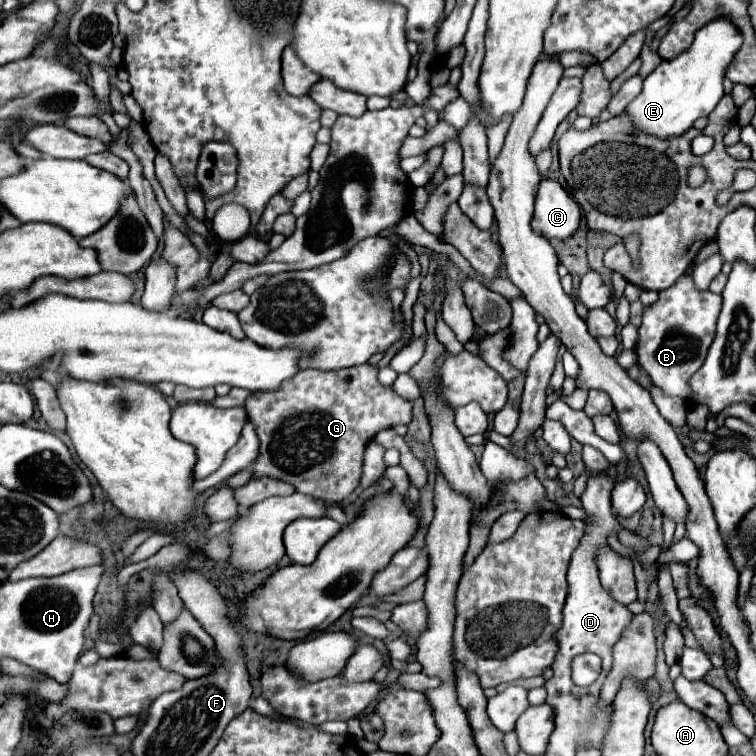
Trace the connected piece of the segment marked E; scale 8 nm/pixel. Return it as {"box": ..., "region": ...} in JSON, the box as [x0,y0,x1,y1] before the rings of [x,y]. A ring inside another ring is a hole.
{"box":[626,18,742,140],"region":[[[722,18],[712,20],[710,24],[706,24],[704,28],[700,28],[696,32],[696,40],[690,46],[690,50],[686,50],[682,56],[676,56],[674,60],[662,60],[662,64],[644,80],[644,88],[642,92],[626,106],[626,114],[630,118],[630,124],[638,130],[644,132],[648,136],[656,136],[662,140],[668,140],[672,136],[682,136],[684,132],[688,132],[692,128],[692,124],[702,118],[708,116],[716,102],[724,96],[724,88],[722,88],[722,78],[726,74],[726,66],[728,62],[732,62],[736,50],[740,50],[742,46],[742,36],[738,34],[738,30],[734,28],[732,22],[724,22]]]}

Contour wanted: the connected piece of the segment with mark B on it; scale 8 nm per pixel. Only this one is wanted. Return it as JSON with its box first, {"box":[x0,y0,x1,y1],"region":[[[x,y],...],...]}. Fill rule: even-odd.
{"box":[636,274,722,400],"region":[[[682,274],[678,278],[678,282],[674,282],[674,286],[660,292],[658,302],[652,304],[648,310],[644,310],[644,320],[642,320],[642,326],[638,328],[638,342],[636,342],[638,366],[646,370],[652,384],[662,386],[662,390],[666,390],[666,394],[670,394],[670,396],[680,396],[680,398],[690,400],[692,390],[690,390],[688,382],[690,382],[692,374],[706,360],[708,348],[716,334],[716,320],[718,320],[720,308],[722,308],[722,296],[714,294],[710,290],[698,290],[694,286],[694,280],[690,274]]]}

